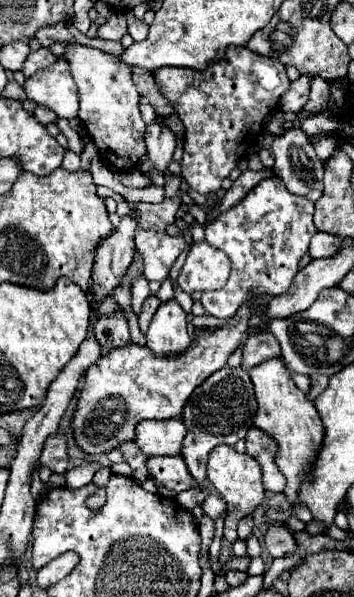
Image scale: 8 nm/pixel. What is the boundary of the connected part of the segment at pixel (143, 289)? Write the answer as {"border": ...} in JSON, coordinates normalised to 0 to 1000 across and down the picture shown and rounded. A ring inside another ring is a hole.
{"border":[[[410,464],[376,471],[376,477],[370,477],[370,514],[376,514],[376,524],[381,524],[381,528],[393,528],[398,511],[404,511],[404,504],[415,501],[421,491],[427,491],[427,487],[421,487],[421,474],[415,474]]]}

